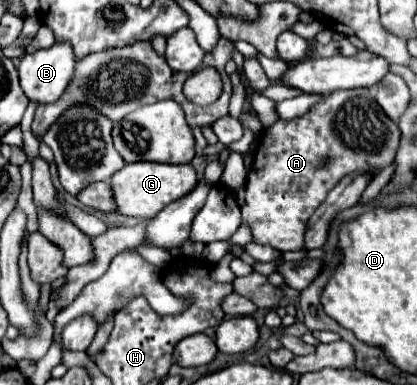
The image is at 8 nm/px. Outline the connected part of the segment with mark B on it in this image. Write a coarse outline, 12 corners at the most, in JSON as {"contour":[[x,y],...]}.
{"contour":[[68,43],[24,55],[20,87],[36,105],[60,99],[74,75]]}

